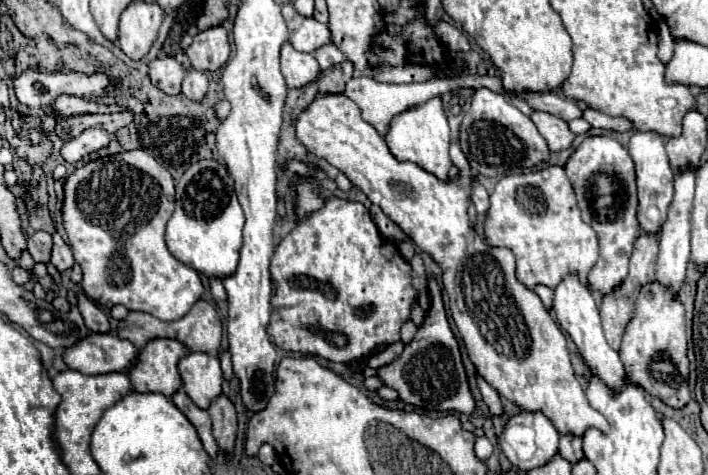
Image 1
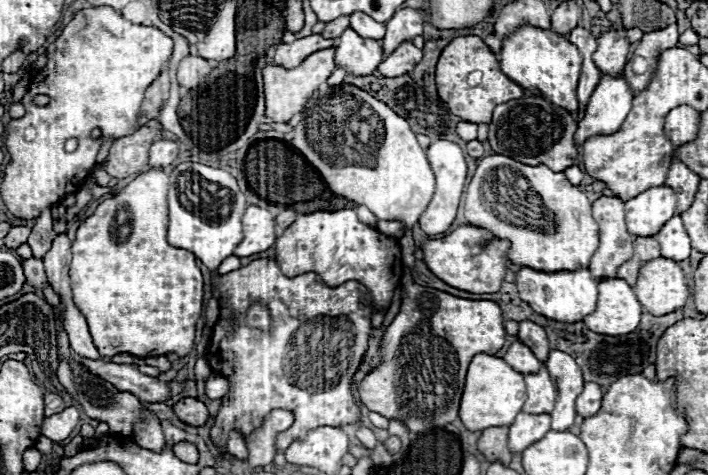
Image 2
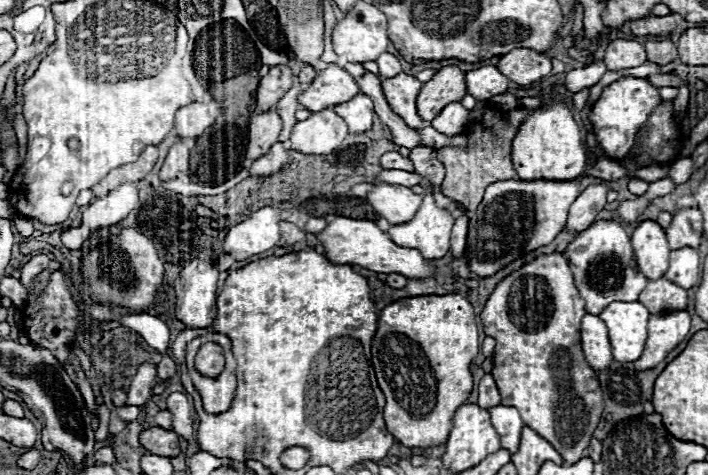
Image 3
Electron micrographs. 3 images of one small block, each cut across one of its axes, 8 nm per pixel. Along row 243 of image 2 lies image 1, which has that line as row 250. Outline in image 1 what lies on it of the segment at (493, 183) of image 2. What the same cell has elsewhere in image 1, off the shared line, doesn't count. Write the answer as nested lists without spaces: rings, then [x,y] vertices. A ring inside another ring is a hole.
[[[548,166],[524,174],[504,176],[490,194],[490,208],[484,220],[484,236],[486,244],[512,250],[512,254],[516,256],[516,278],[528,288],[536,288],[538,284],[556,288],[570,272],[574,272],[586,284],[586,276],[598,260],[596,232],[590,224],[582,220],[572,184],[564,168],[560,166]]]

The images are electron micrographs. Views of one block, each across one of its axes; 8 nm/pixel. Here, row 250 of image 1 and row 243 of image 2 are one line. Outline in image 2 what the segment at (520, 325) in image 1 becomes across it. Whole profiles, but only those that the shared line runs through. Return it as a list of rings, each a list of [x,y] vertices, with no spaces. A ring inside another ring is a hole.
[[[472,224],[458,226],[442,240],[426,240],[422,244],[424,262],[446,284],[472,294],[494,294],[500,290],[508,270],[508,240],[494,238],[488,230]]]

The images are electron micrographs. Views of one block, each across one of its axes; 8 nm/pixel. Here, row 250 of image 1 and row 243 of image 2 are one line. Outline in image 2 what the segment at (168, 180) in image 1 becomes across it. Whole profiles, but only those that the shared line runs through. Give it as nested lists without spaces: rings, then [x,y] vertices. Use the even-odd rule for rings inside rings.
[[[162,168],[140,172],[126,188],[98,204],[96,212],[86,218],[72,242],[72,298],[84,314],[90,334],[100,354],[130,352],[134,356],[162,356],[174,352],[184,358],[196,338],[196,324],[202,314],[204,278],[198,268],[198,258],[186,250],[174,248],[166,240],[168,232],[168,174]]]

